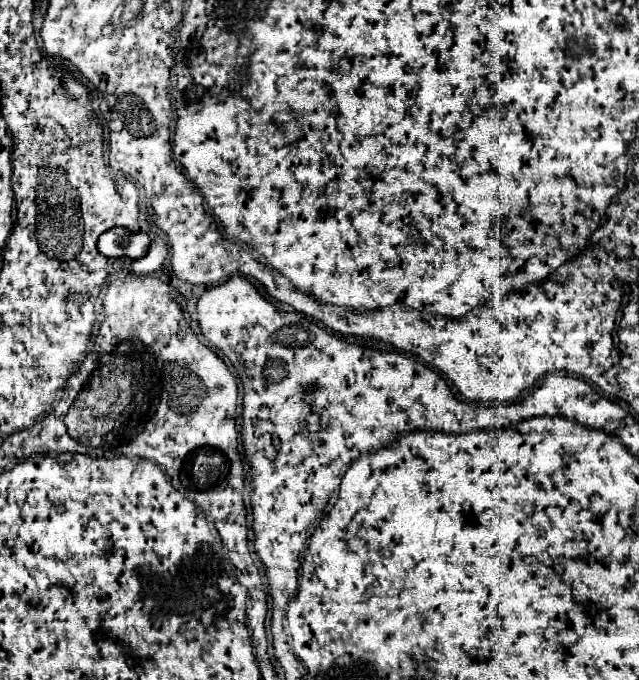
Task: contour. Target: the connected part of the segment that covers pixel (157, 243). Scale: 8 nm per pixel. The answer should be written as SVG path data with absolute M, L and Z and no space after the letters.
M154 238L148 252L146 252L146 256L132 262L132 270L136 274L150 274L150 272L154 272L162 266L166 254L168 254L166 242L162 238Z

